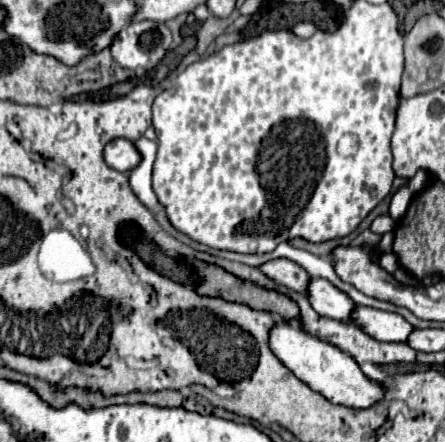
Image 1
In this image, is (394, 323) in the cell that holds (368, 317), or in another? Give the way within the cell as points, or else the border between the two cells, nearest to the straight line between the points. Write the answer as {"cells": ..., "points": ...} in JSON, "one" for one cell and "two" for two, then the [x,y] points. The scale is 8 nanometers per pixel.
{"cells":"one","points":[[381,323]]}

